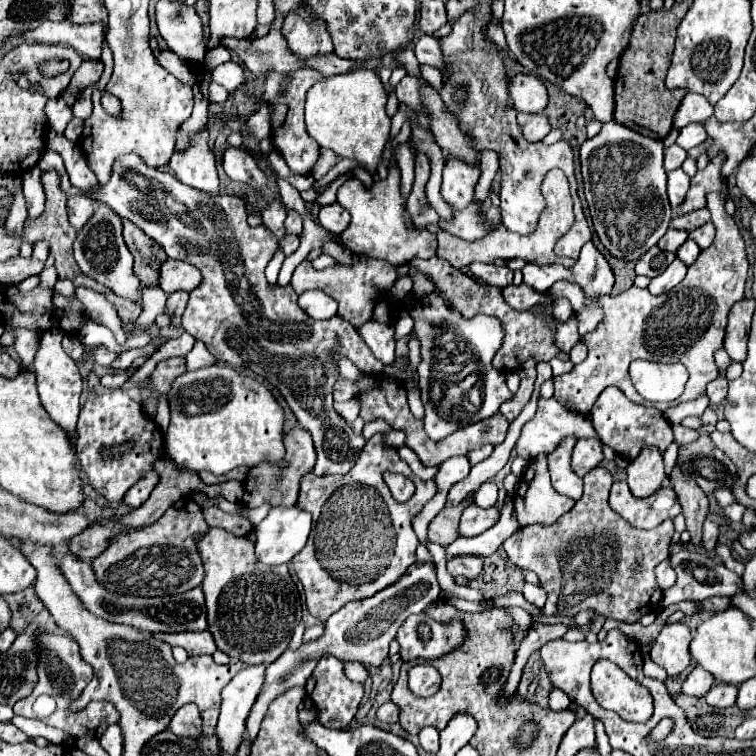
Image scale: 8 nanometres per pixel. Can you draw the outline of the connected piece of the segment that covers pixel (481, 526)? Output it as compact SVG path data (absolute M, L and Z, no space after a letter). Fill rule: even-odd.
M475 502L465 504L465 510L461 514L461 522L459 522L459 536L477 536L481 532L485 532L487 528L491 528L499 518L497 508L479 508Z

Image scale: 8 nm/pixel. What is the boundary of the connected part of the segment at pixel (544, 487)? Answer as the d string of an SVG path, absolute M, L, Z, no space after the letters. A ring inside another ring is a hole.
M539 454L533 460L535 474L527 486L527 490L519 490L513 504L519 526L541 524L551 526L557 522L575 502L551 486L549 468L547 468L547 454Z

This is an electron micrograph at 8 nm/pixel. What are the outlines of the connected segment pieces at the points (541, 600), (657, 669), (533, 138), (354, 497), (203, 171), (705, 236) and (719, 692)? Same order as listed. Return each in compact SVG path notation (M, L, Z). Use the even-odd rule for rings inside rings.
M525 582L525 584L523 584L523 596L525 596L527 602L535 604L539 610L545 606L545 598L547 598L547 594L545 594L539 586L535 586L535 584Z
M644 658L643 672L647 674L649 678L655 678L655 680L661 680L661 682L667 680L667 672L665 672L661 666L657 666L651 658Z
M519 112L517 114L517 124L521 126L521 132L525 134L525 138L529 142L539 142L551 130L551 126L547 122L547 116L543 112L541 114L523 114L523 112Z
M377 432L367 440L359 460L349 470L349 474L305 474L301 478L297 506L313 516L313 530L305 550L294 556L290 565L303 584L309 612L325 622L347 602L367 598L377 590L397 582L403 572L417 562L415 550L419 540L413 532L413 518L435 494L435 480L423 482L417 478L399 458L397 448L385 444L383 432ZM385 472L403 474L413 480L413 500L397 502L383 480Z
M207 126L189 138L185 150L175 150L169 162L175 176L201 192L219 194L219 178L215 168L215 156L209 150L209 130Z
M707 222L705 226L689 232L689 238L695 240L695 242L699 244L699 248L705 250L707 246L711 246L711 242L713 242L713 238L715 238L715 226L713 226L711 222Z
M715 684L705 696L705 700L717 708L733 706L735 698L737 698L737 686L733 686L733 684Z

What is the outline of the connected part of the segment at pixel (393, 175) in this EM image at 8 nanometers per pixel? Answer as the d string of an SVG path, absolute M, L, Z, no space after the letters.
M391 168L385 180L375 182L369 190L357 180L349 178L337 190L337 202L351 214L351 224L337 236L337 242L353 254L365 254L393 265L408 263L413 258L427 260L437 254L437 236L427 230L407 230L403 224L403 200L399 194L399 170Z

